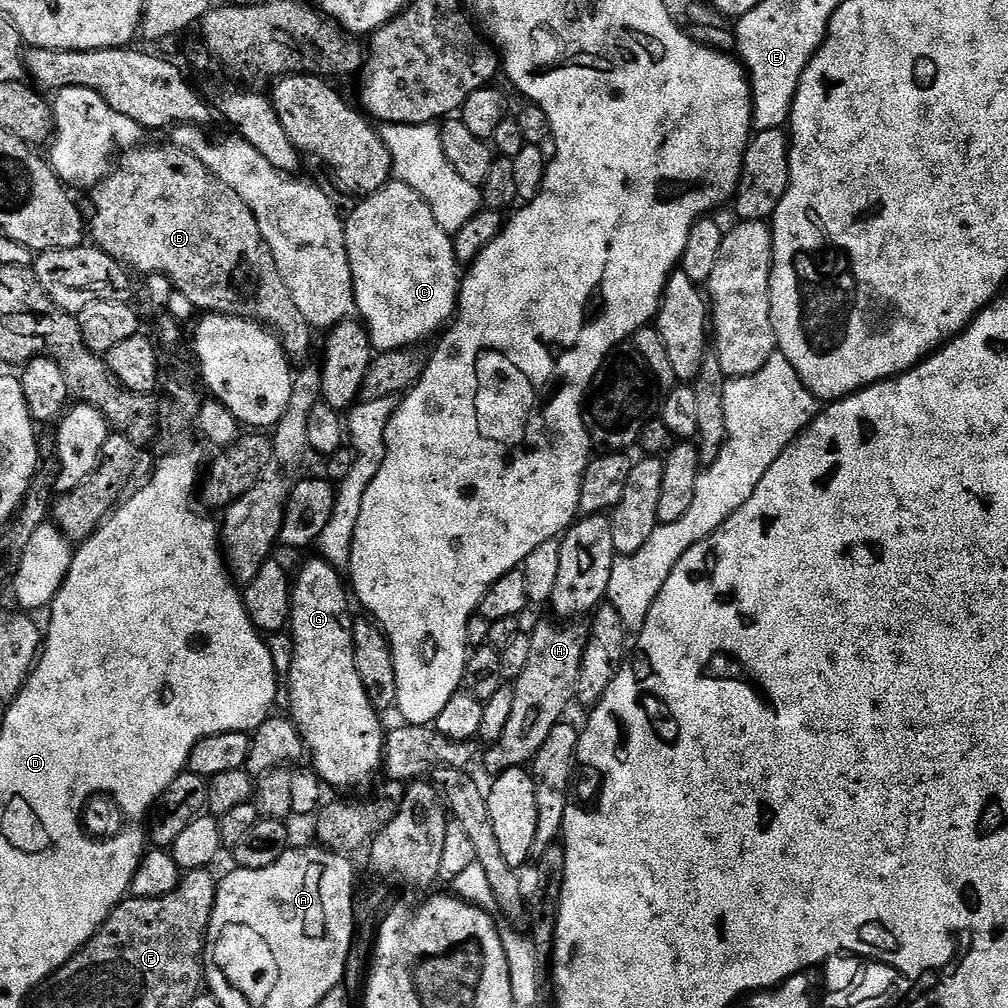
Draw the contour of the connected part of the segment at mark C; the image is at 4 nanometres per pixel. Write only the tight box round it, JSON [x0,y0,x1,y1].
[344,179,462,353]

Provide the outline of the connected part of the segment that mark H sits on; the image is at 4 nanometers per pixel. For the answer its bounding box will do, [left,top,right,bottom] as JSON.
[484,622,590,774]

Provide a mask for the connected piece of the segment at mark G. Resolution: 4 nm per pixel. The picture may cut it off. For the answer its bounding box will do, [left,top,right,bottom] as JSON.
[286,558,386,788]

